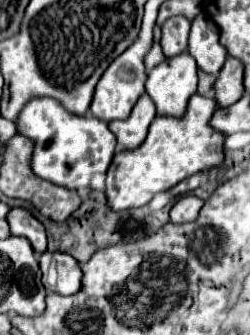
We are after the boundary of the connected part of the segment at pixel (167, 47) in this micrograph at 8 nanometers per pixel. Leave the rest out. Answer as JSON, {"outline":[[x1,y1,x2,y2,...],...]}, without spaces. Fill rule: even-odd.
{"outline":[[173,16,161,26,161,32,163,32,161,46,167,58,179,56,181,52,187,50,189,28,191,28,191,20,185,16]]}

